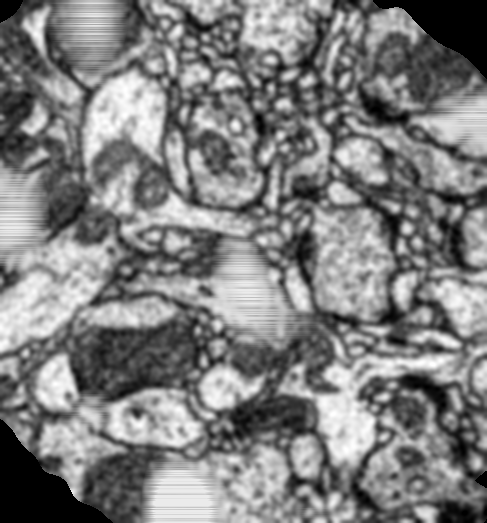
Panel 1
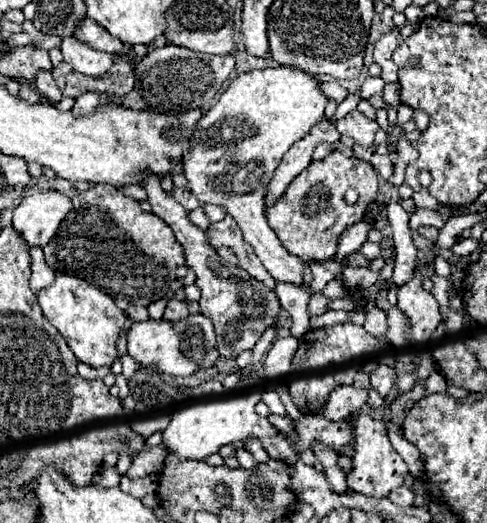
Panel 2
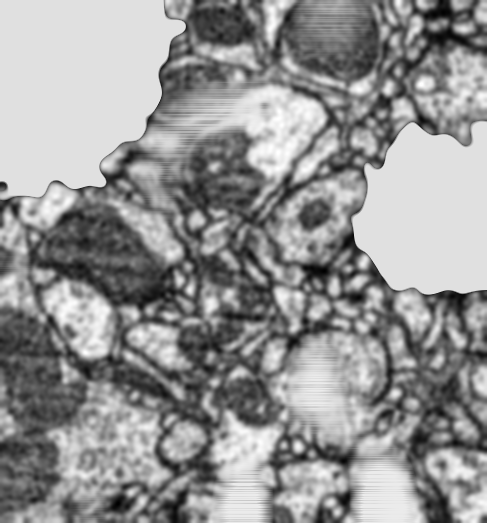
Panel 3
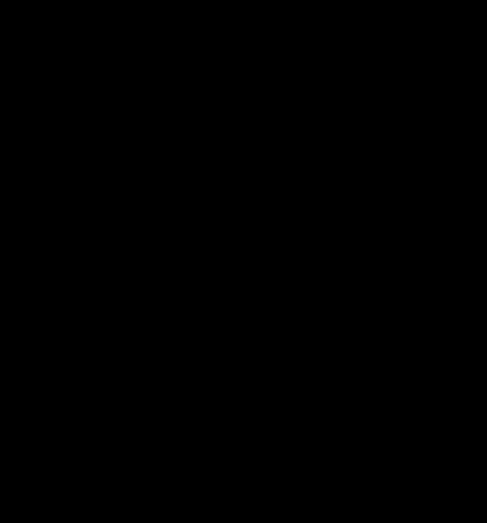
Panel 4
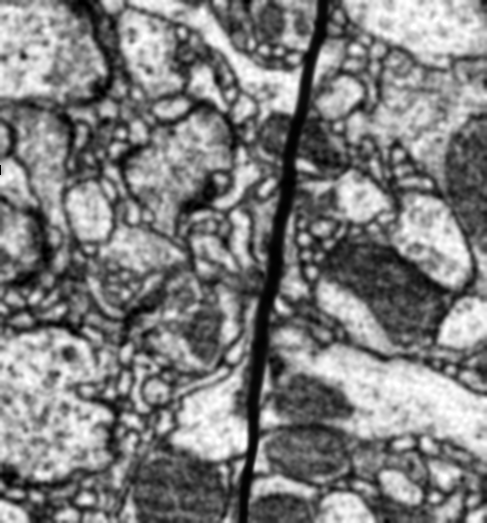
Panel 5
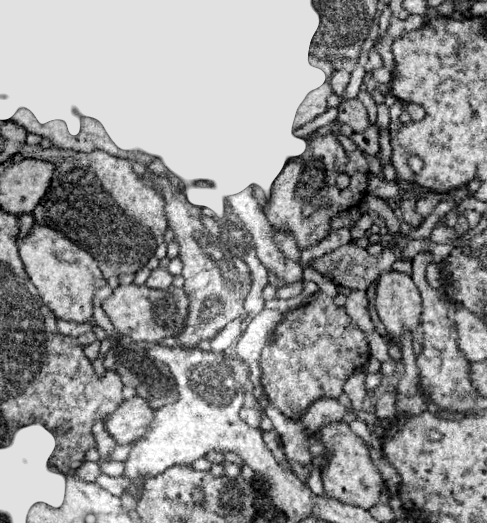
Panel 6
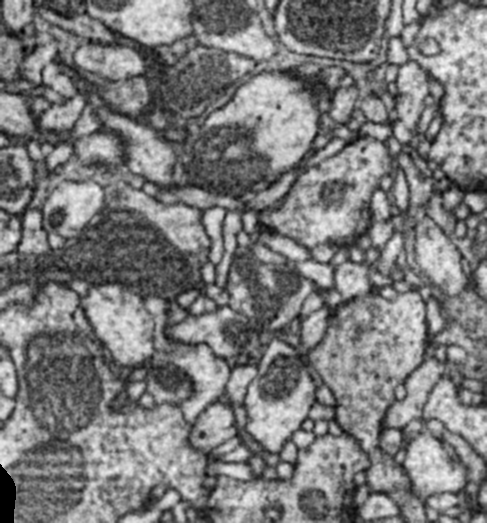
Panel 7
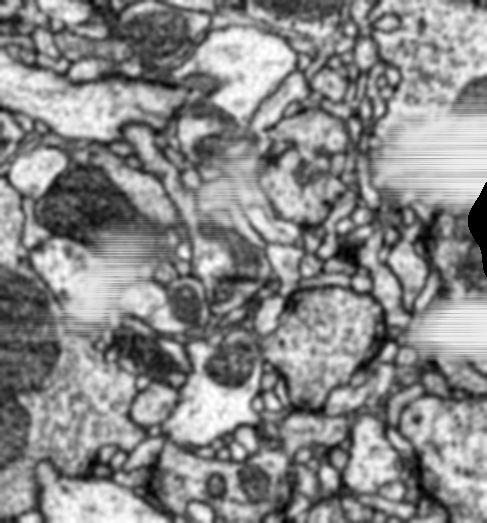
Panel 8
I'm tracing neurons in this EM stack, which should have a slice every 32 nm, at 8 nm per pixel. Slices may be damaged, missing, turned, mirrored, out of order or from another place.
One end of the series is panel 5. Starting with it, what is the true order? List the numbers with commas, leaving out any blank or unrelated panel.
5, 6, 1, 2, 8, 3, 7

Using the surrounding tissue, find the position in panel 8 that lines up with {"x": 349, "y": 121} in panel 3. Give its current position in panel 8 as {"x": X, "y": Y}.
{"x": 313, "y": 62}

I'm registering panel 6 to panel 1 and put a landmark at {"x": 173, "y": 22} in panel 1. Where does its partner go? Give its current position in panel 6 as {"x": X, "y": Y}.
{"x": 382, "y": 66}

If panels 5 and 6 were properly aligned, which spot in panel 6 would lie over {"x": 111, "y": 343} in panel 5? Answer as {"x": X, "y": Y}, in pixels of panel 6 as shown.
{"x": 379, "y": 174}

